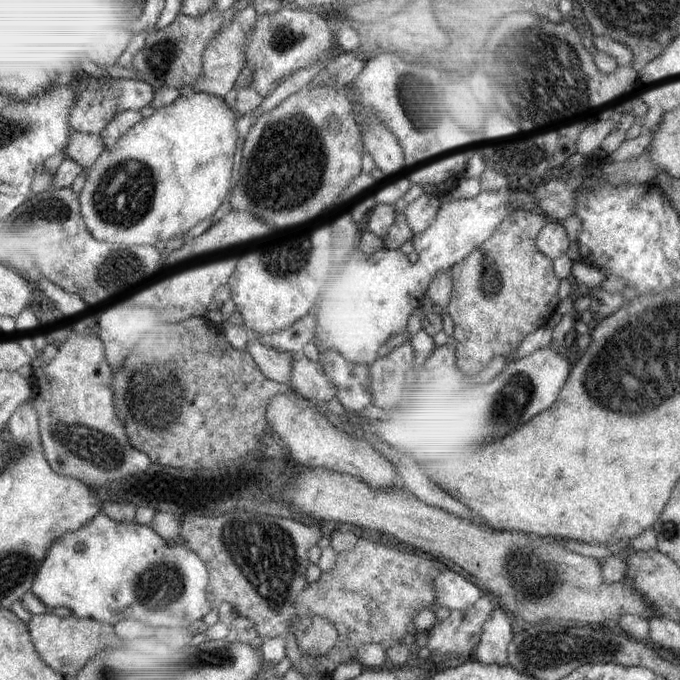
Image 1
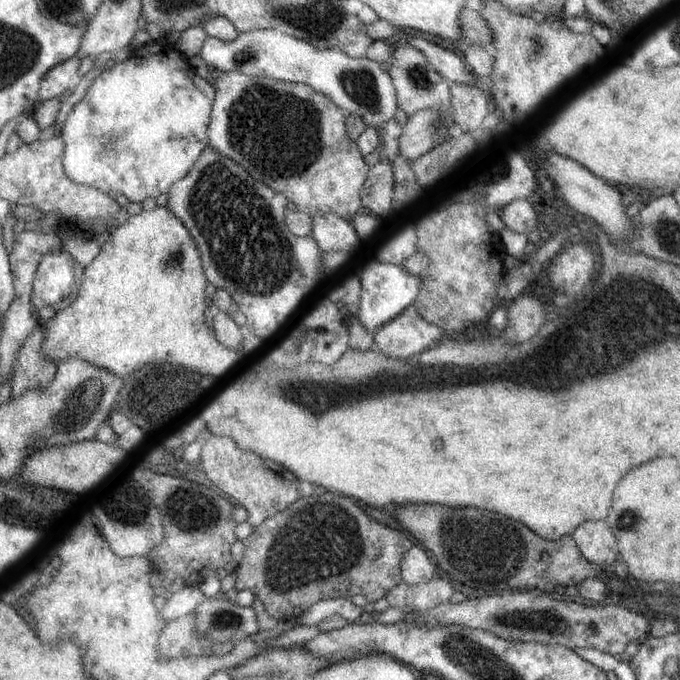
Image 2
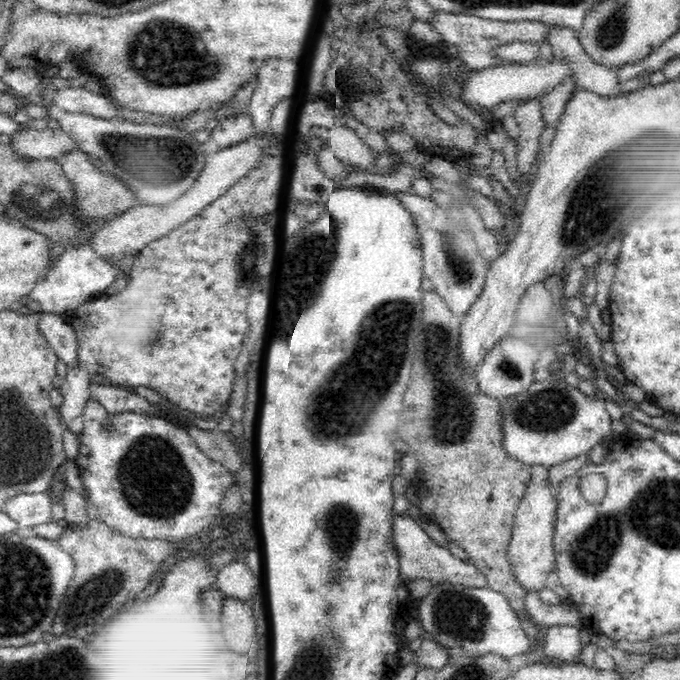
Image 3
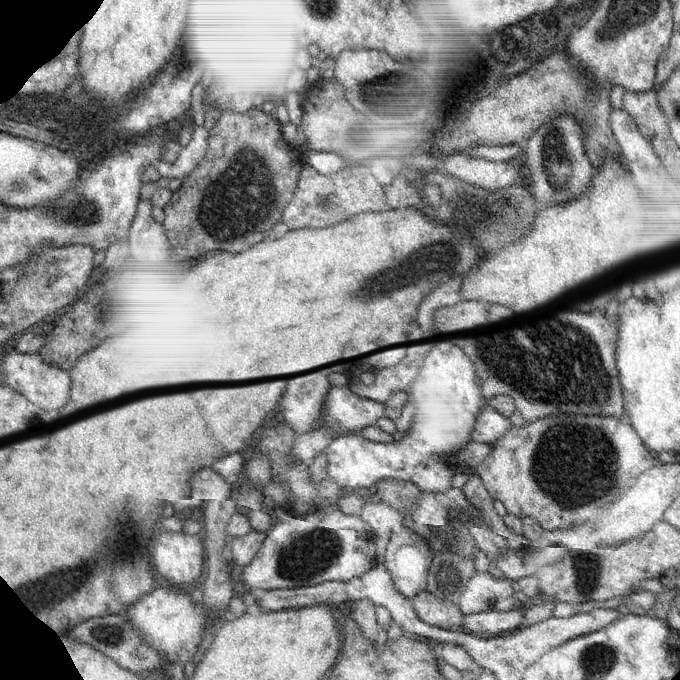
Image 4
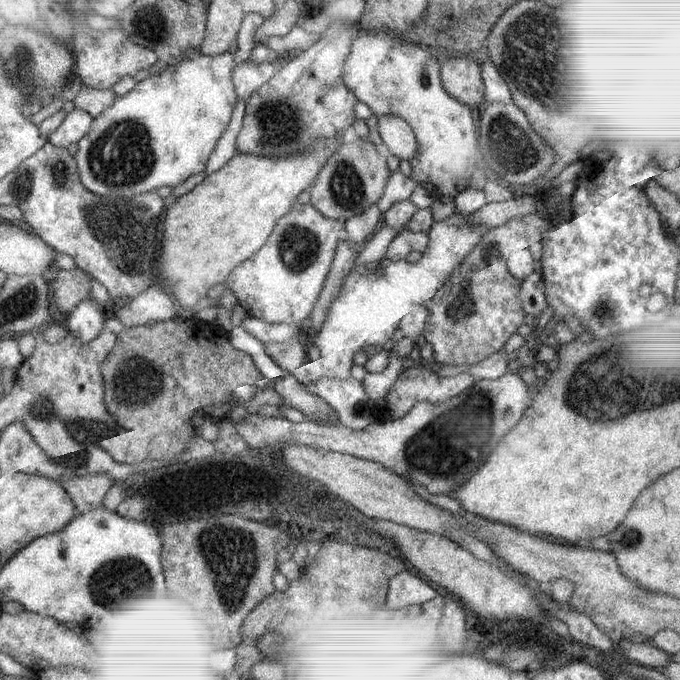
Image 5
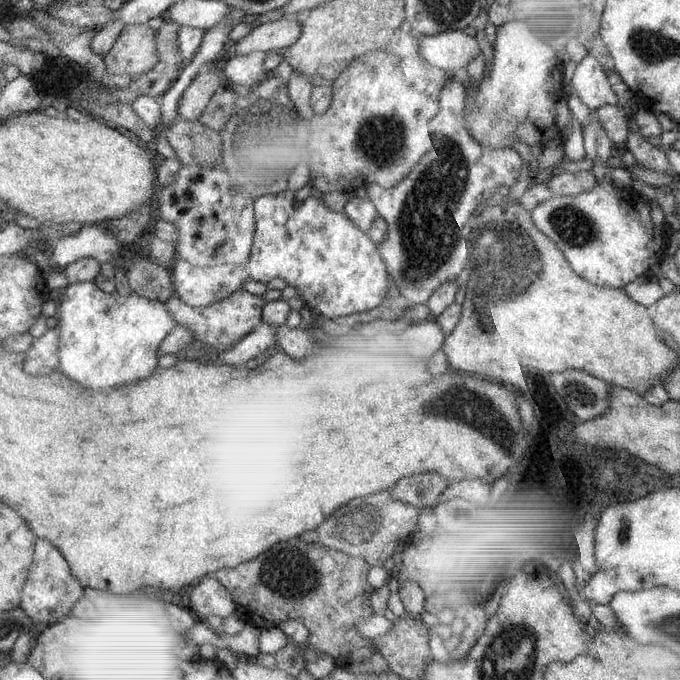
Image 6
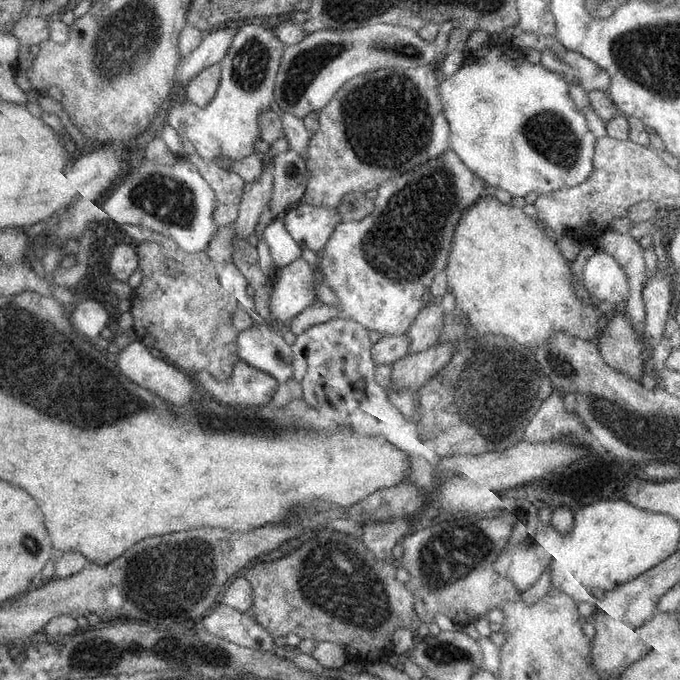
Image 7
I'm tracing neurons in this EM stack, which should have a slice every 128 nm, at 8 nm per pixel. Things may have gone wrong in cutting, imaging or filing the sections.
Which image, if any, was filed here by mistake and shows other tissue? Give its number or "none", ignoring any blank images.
3

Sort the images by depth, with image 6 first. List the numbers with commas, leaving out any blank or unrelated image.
6, 4, 2, 7, 1, 5

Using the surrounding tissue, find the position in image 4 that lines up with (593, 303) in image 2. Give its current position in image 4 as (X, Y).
(155, 526)

